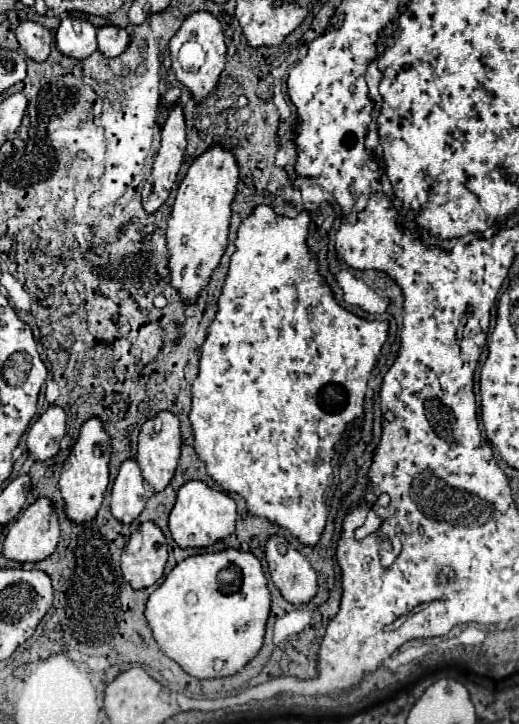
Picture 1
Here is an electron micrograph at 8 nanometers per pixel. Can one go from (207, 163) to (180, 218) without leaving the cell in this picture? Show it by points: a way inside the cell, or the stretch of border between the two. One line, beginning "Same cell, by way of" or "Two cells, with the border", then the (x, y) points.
Same cell, by way of (203, 191), (186, 213)

